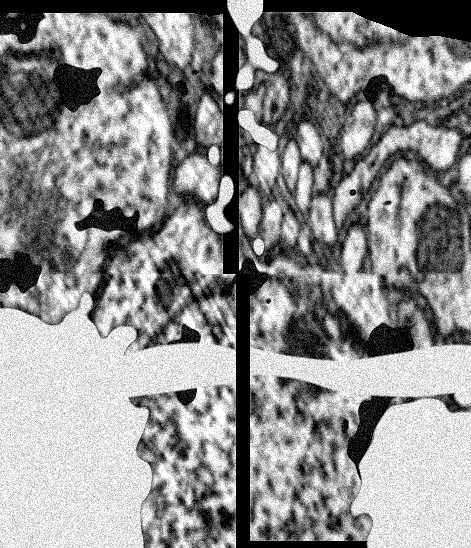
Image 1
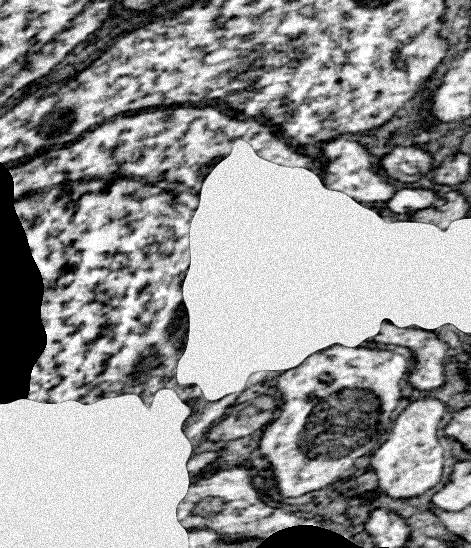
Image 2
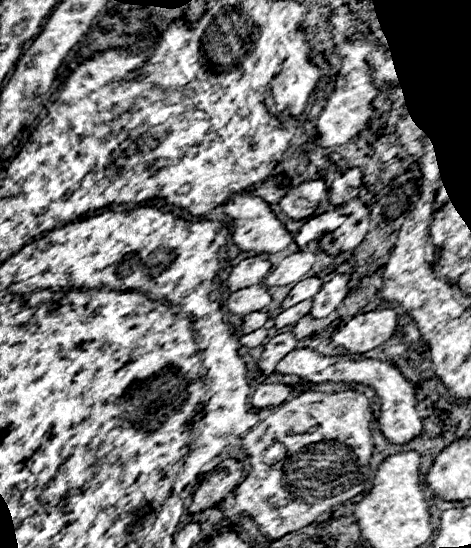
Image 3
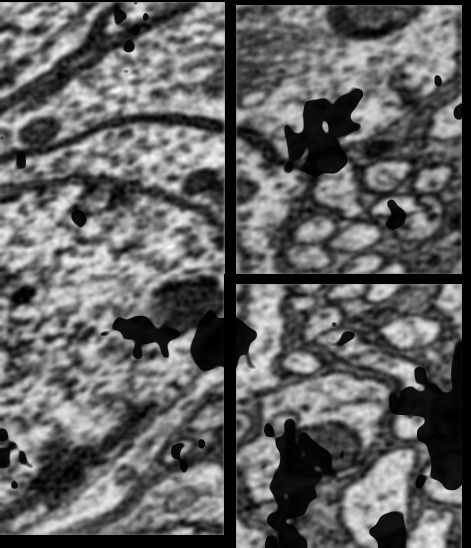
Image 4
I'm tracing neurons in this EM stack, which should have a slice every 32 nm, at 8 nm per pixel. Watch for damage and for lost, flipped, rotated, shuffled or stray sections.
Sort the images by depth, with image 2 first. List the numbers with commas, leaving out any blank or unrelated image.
2, 3, 4, 1

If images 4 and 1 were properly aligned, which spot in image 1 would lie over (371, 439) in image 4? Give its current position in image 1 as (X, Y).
(438, 192)

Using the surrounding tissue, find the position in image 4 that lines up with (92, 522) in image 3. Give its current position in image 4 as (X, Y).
(88, 405)

